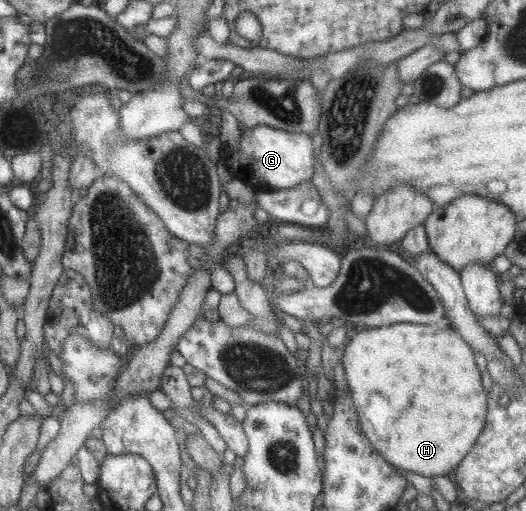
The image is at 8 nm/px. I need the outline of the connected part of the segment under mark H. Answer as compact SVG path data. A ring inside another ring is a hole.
M398 322L389 326L365 328L360 332L350 332L349 338L344 343L342 355L339 356L341 366L343 367L344 377L348 392L350 392L353 406L357 411L357 423L359 429L363 431L363 435L369 440L371 447L383 459L397 470L413 472L425 477L445 476L451 472L463 460L465 454L470 452L471 446L475 444L475 436L479 436L479 432L483 430L483 416L485 416L485 400L487 394L481 388L480 372L475 365L472 348L463 342L463 339L457 334L457 331L450 327L438 329L433 325L411 324L406 322Z

